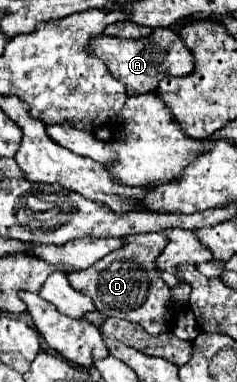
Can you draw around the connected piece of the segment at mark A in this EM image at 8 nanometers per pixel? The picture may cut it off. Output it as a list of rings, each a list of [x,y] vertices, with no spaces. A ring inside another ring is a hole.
[[[154,28],[150,36],[146,38],[118,38],[118,36],[108,36],[108,34],[98,34],[92,36],[88,42],[88,50],[92,56],[100,60],[108,60],[106,66],[116,76],[122,80],[128,88],[128,96],[140,96],[154,92],[158,88],[158,82],[164,76],[186,76],[192,72],[192,54],[184,46],[178,34],[170,28]]]

